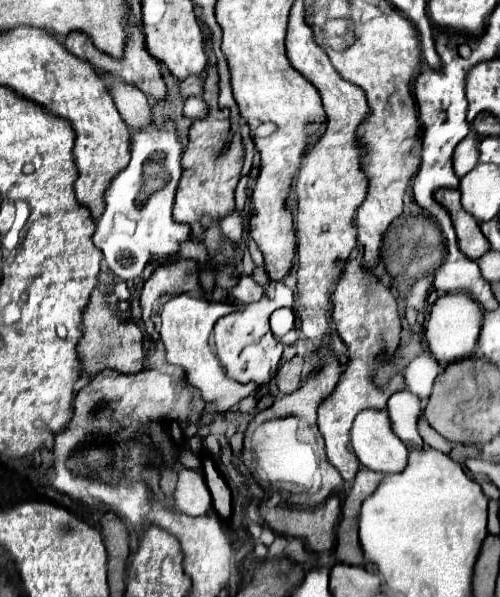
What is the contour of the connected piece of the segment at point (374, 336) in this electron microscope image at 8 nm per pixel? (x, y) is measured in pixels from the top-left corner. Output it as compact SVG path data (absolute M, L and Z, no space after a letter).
M356 248L350 256L350 262L346 262L344 272L332 294L334 326L348 348L350 362L346 364L334 392L328 398L324 398L318 408L318 428L326 440L328 460L332 466L338 468L344 480L354 480L360 466L358 458L346 448L348 432L352 428L356 414L366 408L386 408L388 398L394 392L400 392L406 388L402 374L396 374L384 386L374 384L374 368L380 362L380 358L390 358L394 354L400 342L402 326L400 326L396 296L372 272L360 268L360 262L362 262L362 256L360 256L360 250Z

